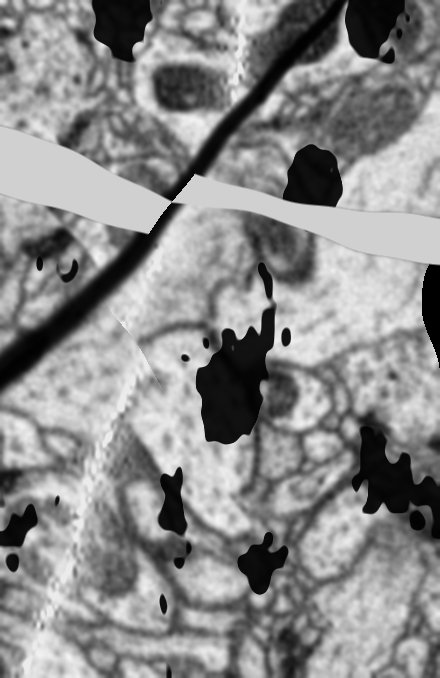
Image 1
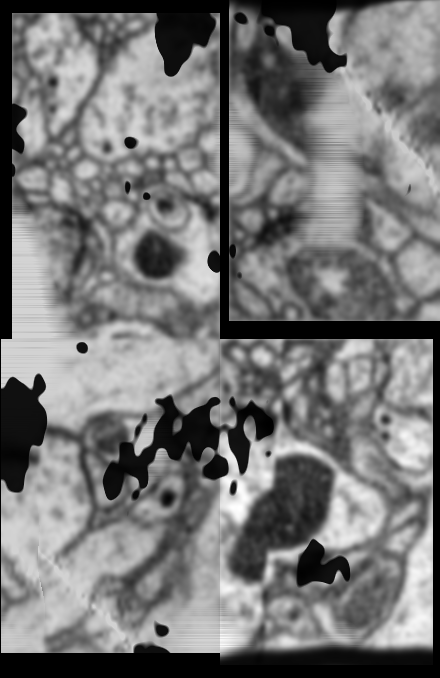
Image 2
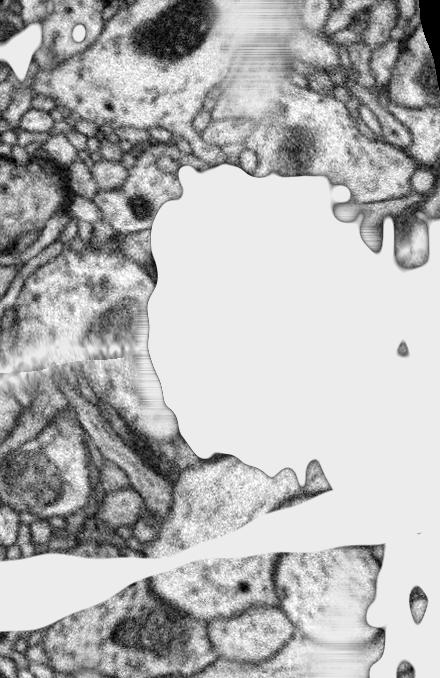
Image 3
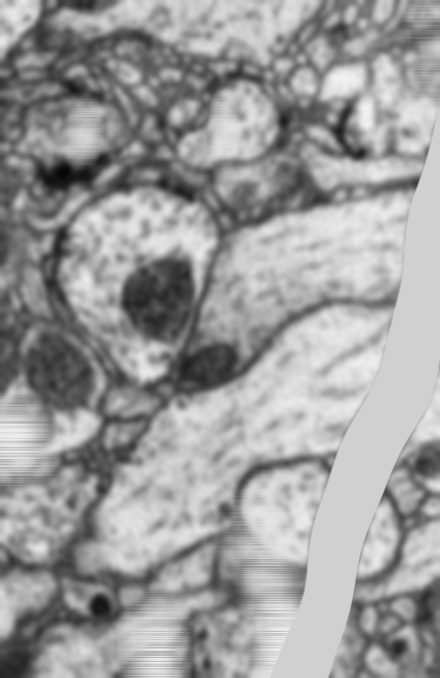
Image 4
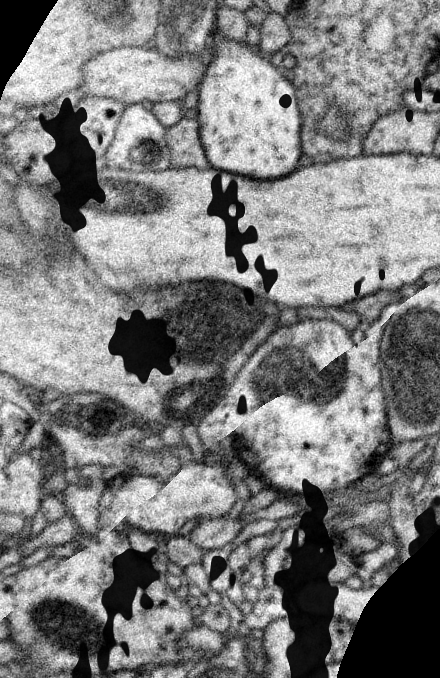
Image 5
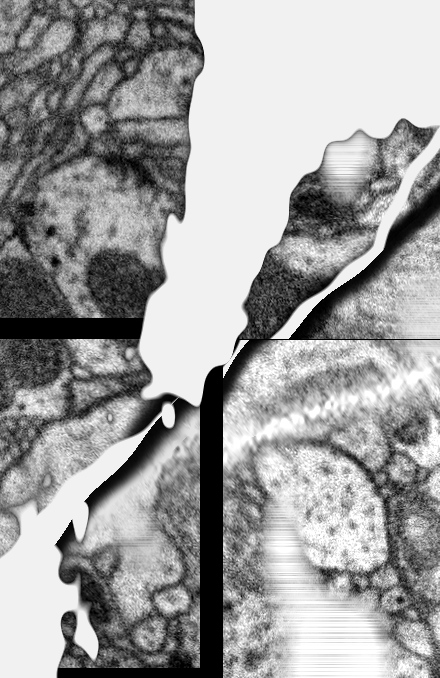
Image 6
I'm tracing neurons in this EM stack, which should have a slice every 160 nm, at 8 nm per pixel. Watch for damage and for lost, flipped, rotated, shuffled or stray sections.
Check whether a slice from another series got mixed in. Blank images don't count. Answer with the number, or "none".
none

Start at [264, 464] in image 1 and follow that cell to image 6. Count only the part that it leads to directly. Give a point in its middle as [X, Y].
[368, 444]

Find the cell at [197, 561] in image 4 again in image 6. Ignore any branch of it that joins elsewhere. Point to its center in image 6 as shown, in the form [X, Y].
[154, 565]

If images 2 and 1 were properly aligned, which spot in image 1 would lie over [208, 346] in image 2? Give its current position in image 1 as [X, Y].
[395, 318]

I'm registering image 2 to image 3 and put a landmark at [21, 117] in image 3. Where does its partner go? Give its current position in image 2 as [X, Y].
[28, 172]

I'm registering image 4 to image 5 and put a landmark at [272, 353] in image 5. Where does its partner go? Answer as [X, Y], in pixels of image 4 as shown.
[189, 333]

